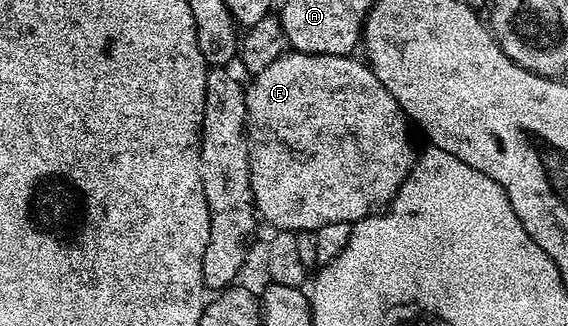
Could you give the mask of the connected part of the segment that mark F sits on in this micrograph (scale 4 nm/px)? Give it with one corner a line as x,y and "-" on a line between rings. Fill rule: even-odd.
292,51
278,57
274,65
266,65
262,73
252,75
250,81
252,84
247,84
244,93
248,137
248,181
252,189
255,210
263,222
265,219
276,231
315,233
322,225
330,225
334,221
354,224
373,214
377,209
387,208
403,185
404,178
408,176
411,167
407,162
407,155
414,150
414,144
408,140
410,123
404,111
398,105
398,101
390,97
390,93
384,88
382,81
378,81
378,77
367,62
360,60
359,63
352,55
307,55
301,51

